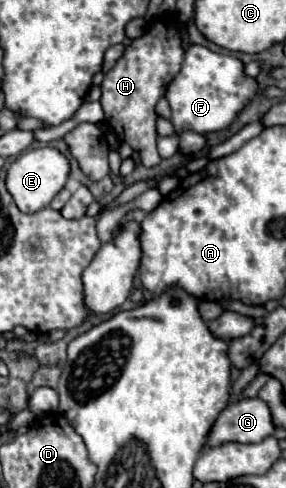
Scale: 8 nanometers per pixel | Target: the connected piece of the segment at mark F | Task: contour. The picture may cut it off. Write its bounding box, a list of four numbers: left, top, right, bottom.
[157,45,259,159]

